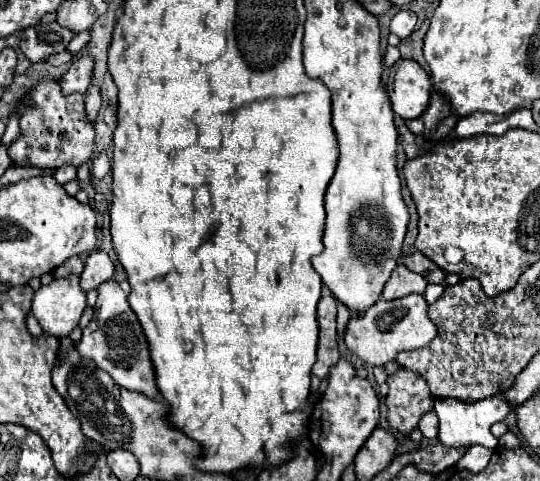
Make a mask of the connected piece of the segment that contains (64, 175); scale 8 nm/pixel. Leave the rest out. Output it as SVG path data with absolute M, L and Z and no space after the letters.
M72 165L60 167L60 169L56 169L56 171L42 171L42 173L44 173L44 175L52 175L52 177L56 177L60 185L64 185L64 183L76 179L76 167L72 167Z

